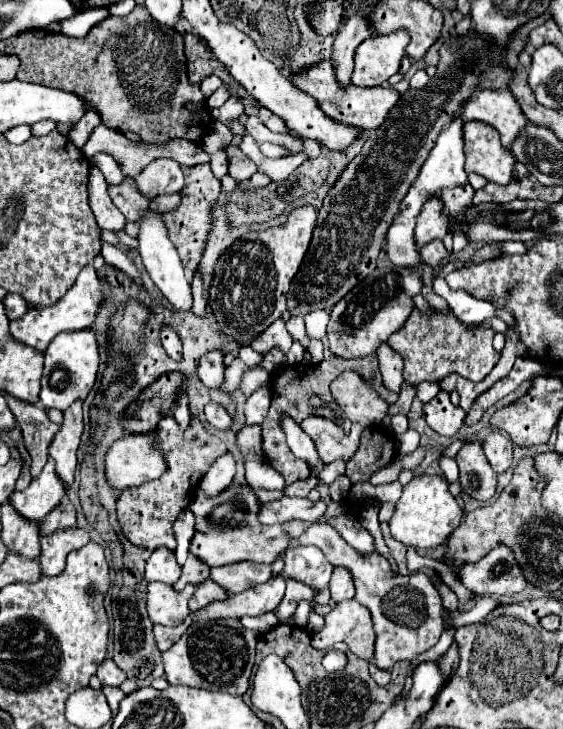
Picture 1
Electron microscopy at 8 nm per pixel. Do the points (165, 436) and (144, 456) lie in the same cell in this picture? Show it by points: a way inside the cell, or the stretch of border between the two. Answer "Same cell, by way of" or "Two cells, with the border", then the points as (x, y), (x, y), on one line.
Two cells, with the border (118, 494), (122, 493), (125, 489), (141, 486), (144, 482), (155, 480), (165, 472), (164, 456), (155, 449), (154, 438)

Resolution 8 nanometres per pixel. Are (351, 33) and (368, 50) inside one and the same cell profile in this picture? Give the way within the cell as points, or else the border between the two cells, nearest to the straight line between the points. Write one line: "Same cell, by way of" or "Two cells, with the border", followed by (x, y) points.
Two cells, with the border (351, 83), (356, 48), (362, 42), (364, 42), (366, 38), (369, 38), (372, 35)

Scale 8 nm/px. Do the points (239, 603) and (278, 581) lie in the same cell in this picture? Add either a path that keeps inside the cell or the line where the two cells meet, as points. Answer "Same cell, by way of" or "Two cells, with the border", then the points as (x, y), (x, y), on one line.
Same cell, by way of (271, 592)

